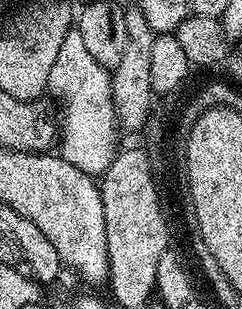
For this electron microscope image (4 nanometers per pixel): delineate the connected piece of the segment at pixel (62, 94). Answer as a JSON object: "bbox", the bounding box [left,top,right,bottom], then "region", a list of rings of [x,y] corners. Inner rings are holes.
{"bbox":[48,25,118,177],"region":[[[72,25],[67,28],[62,37],[62,45],[58,45],[58,57],[54,57],[50,77],[48,78],[48,91],[60,98],[60,107],[64,110],[64,120],[58,123],[58,154],[61,159],[70,161],[74,169],[82,169],[82,173],[93,177],[103,176],[104,172],[116,158],[116,131],[118,124],[114,113],[114,101],[112,100],[112,76],[109,71],[98,61],[94,61],[93,55],[86,49],[82,42],[82,33],[79,26]]]}

